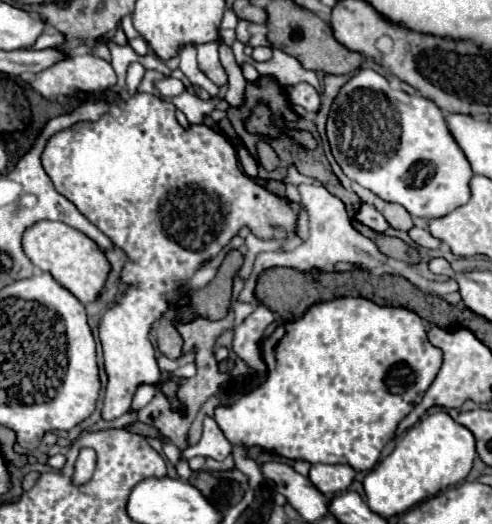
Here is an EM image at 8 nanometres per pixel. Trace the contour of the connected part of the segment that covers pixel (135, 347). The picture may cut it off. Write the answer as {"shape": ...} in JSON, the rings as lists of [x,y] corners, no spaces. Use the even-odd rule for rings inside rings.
{"shape":[[[135,93],[129,97],[117,117],[105,113],[97,121],[85,121],[57,131],[49,137],[41,163],[55,189],[101,229],[115,247],[127,253],[121,281],[127,283],[129,289],[99,321],[103,369],[107,373],[101,419],[113,421],[129,411],[131,397],[139,385],[159,383],[161,371],[149,341],[149,331],[171,303],[179,299],[179,291],[191,283],[193,273],[201,269],[205,261],[217,257],[243,225],[261,239],[293,235],[297,207],[247,177],[237,161],[235,149],[221,133],[207,125],[191,125],[189,129],[183,129],[175,119],[175,105],[153,93]]]}

